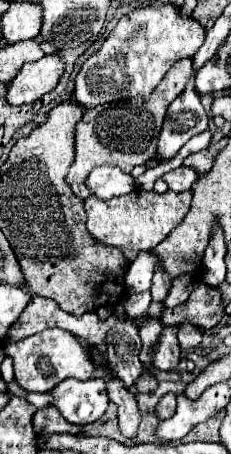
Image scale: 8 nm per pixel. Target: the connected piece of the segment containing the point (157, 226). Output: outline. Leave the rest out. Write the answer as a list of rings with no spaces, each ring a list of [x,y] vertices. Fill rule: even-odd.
[[[131,191],[121,197],[113,197],[109,201],[101,201],[95,197],[85,199],[87,211],[87,231],[101,243],[117,247],[123,251],[127,261],[133,261],[139,251],[153,249],[171,233],[171,229],[185,217],[191,203],[191,193],[155,193],[155,191]]]

